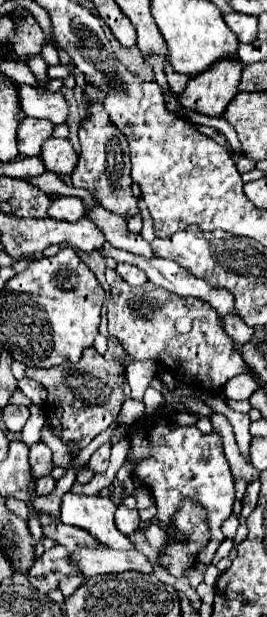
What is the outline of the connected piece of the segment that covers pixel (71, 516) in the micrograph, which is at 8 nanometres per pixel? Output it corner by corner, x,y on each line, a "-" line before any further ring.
67,491
61,499
61,521
89,531
111,549
133,549
127,535
123,535
113,523
115,509
117,507
109,497
87,497

